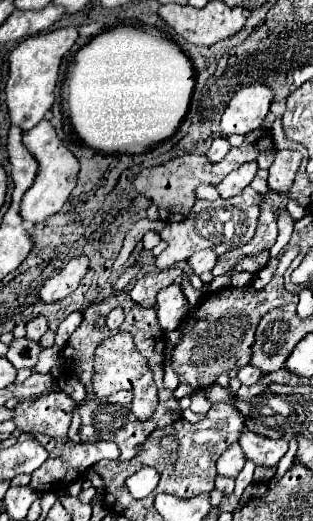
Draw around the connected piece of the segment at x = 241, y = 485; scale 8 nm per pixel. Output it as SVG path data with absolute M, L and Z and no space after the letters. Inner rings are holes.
M247 462L247 464L244 464L241 474L235 478L237 486L235 486L235 492L233 492L233 496L237 498L237 502L241 502L241 496L243 496L245 488L247 488L247 486L253 482L253 470L255 470L253 462Z

